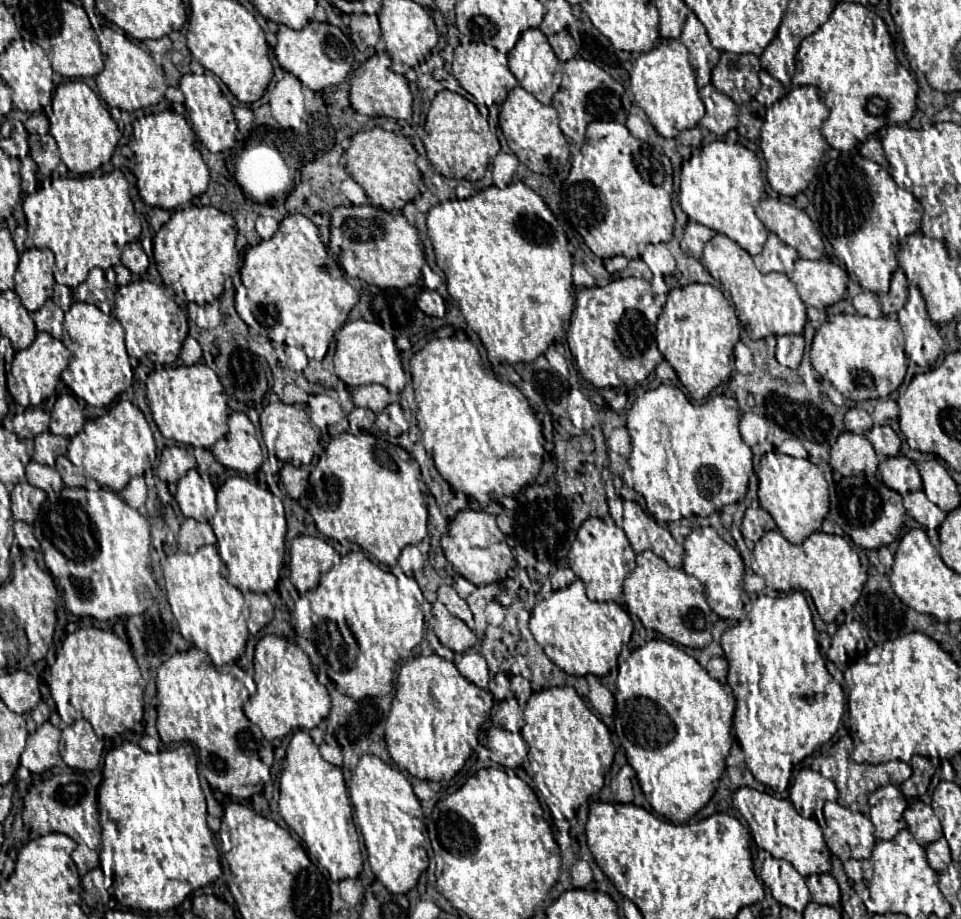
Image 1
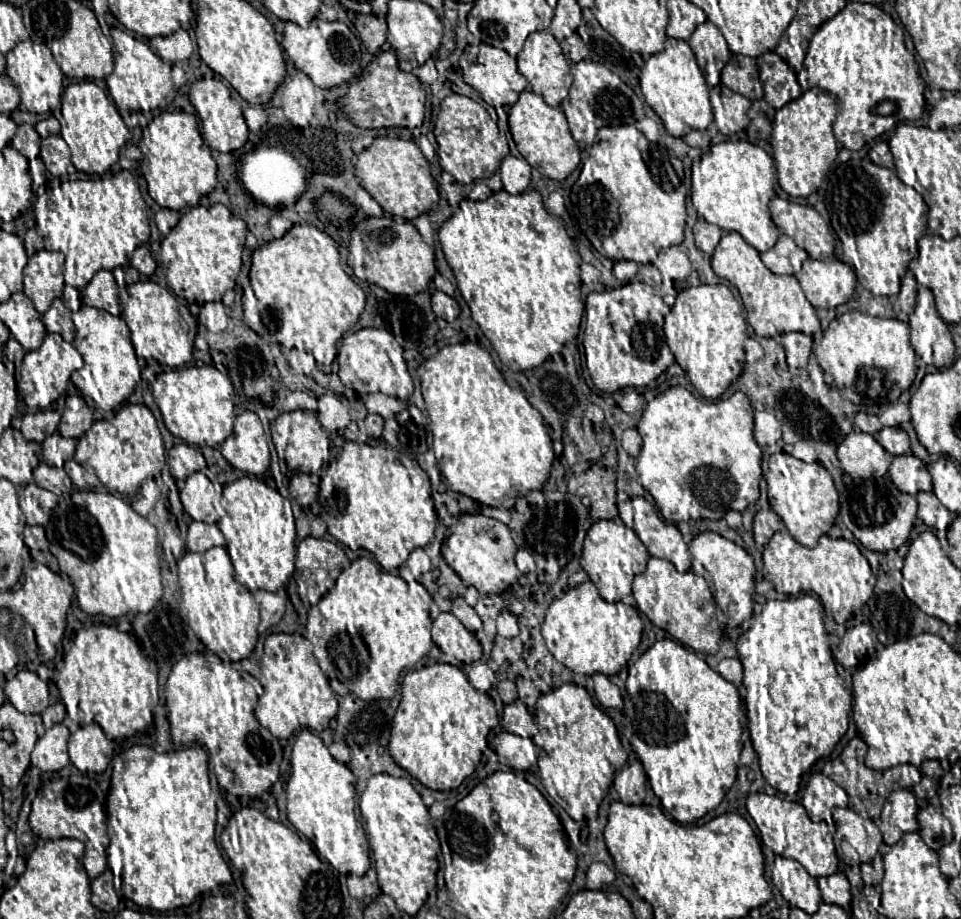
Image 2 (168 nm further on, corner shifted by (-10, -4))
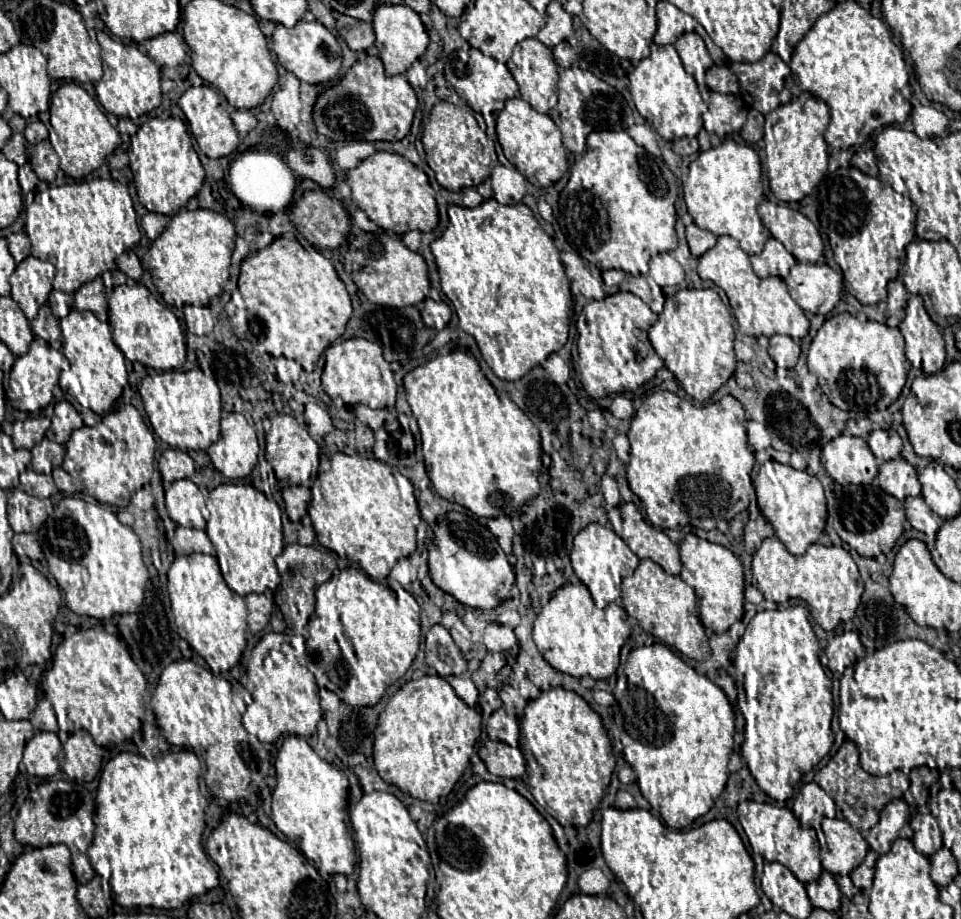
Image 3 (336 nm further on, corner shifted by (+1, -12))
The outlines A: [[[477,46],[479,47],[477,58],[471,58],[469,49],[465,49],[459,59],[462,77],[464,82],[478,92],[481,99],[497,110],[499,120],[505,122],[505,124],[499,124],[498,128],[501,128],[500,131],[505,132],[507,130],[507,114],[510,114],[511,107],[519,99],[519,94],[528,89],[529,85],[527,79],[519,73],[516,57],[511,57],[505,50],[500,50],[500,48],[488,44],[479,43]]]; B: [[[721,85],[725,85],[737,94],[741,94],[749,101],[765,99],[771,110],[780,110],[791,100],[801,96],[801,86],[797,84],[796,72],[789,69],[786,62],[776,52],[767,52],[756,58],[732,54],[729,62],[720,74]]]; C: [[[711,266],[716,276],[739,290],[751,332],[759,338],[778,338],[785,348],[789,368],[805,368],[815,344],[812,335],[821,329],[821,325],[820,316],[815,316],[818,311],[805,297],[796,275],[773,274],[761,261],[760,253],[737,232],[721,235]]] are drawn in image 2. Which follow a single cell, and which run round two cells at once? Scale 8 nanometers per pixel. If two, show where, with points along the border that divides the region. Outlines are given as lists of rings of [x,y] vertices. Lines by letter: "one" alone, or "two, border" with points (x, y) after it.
A: one
B: two, border (756, 59), (758, 78), (762, 83), (764, 98)
C: two, border (811, 335), (800, 331), (788, 331), (779, 338)

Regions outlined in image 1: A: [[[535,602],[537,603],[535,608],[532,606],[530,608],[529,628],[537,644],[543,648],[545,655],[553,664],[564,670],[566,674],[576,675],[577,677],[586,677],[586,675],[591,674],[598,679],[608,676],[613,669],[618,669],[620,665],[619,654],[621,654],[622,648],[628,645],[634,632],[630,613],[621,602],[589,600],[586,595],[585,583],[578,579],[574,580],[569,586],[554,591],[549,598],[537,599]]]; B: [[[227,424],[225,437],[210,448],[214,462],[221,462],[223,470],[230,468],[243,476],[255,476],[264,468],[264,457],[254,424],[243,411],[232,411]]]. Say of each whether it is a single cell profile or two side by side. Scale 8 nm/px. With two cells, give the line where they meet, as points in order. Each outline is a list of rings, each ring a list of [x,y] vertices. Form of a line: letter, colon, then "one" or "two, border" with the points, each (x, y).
A: one
B: one

